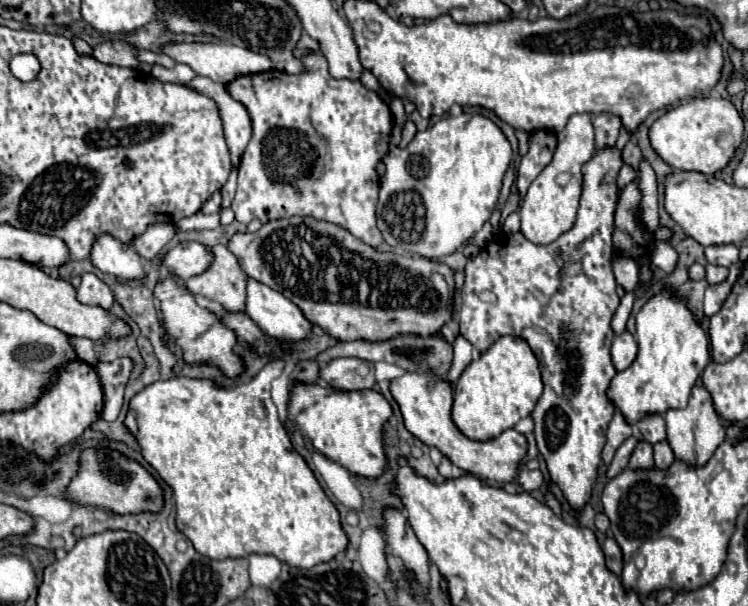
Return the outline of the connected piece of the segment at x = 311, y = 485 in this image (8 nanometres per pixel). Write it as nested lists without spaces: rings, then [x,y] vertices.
[[[280,359],[270,361],[250,383],[238,385],[238,387],[218,387],[216,383],[212,383],[210,379],[190,379],[190,377],[172,377],[168,381],[156,381],[146,385],[140,393],[136,393],[130,399],[130,407],[124,419],[126,429],[136,437],[138,445],[140,445],[140,453],[142,457],[152,465],[152,469],[156,469],[156,473],[170,485],[172,493],[174,493],[174,513],[176,513],[176,527],[180,533],[184,533],[194,549],[210,559],[228,559],[228,557],[246,557],[250,553],[266,553],[266,555],[274,555],[276,559],[292,565],[292,567],[314,567],[316,563],[324,563],[328,559],[332,559],[338,551],[342,551],[348,545],[348,537],[340,525],[340,517],[338,511],[334,507],[334,503],[326,497],[324,489],[320,487],[320,483],[316,481],[314,473],[310,471],[310,467],[306,465],[306,461],[292,449],[290,437],[278,417],[278,411],[270,399],[270,383],[272,379],[276,379],[284,369],[284,363]]]

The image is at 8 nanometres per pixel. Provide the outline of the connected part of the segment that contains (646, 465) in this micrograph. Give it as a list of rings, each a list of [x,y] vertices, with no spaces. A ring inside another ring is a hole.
[[[640,441],[636,451],[632,453],[630,457],[630,469],[634,471],[646,471],[646,469],[652,469],[654,467],[654,459],[652,459],[652,445],[650,443],[644,443]]]

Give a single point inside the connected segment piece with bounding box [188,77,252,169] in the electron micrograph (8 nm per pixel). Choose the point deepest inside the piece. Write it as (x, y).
(235, 120)

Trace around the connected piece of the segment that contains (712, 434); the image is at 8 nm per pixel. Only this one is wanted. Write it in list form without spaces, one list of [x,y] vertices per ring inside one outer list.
[[[694,387],[686,409],[666,411],[664,421],[666,421],[666,431],[668,431],[668,443],[674,451],[674,459],[686,463],[688,467],[704,467],[714,455],[714,451],[726,441],[726,429],[720,417],[716,415],[712,407],[712,399],[708,391],[704,391],[704,387]]]

